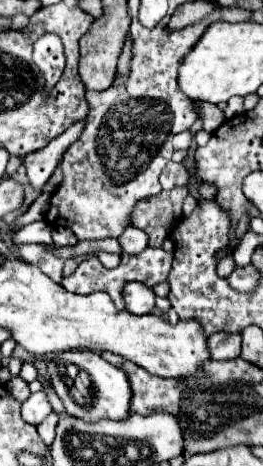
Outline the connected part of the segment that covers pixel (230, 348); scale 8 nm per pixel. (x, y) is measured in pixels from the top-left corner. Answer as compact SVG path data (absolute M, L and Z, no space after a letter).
M215 333L207 339L211 359L235 359L241 353L239 333Z

